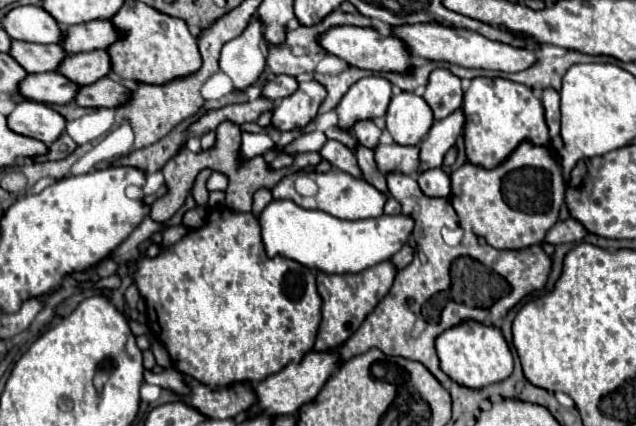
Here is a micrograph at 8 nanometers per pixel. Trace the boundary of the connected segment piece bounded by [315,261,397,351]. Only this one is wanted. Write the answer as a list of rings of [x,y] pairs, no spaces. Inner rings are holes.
[[[383,261],[375,269],[365,269],[363,273],[343,273],[343,277],[327,277],[327,273],[317,273],[317,289],[323,299],[323,321],[319,327],[315,351],[325,351],[339,347],[347,337],[359,329],[363,319],[375,309],[375,305],[389,293],[397,267],[393,261]]]

